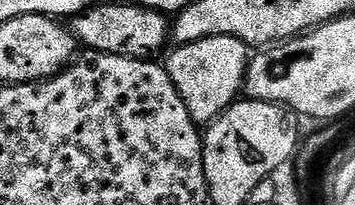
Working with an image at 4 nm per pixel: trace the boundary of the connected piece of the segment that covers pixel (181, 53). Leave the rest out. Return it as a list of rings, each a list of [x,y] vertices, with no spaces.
[[[204,37],[189,45],[177,45],[174,50],[163,68],[169,73],[171,83],[175,83],[193,122],[208,127],[242,96],[250,46],[237,37]]]

